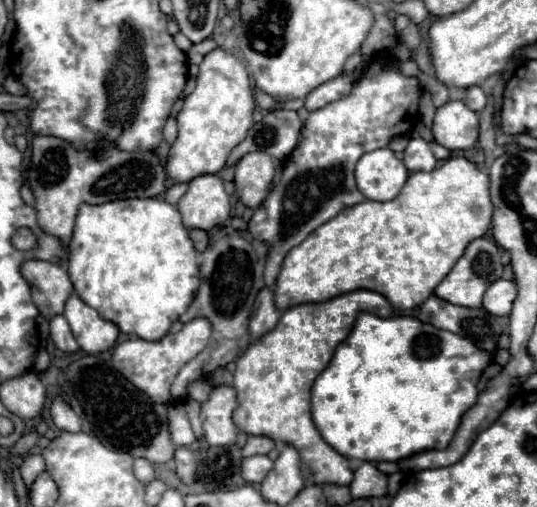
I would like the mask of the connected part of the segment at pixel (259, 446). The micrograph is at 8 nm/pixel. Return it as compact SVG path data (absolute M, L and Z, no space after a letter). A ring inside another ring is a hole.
M250 435L246 445L242 447L242 455L244 457L250 457L254 453L268 453L270 449L276 447L276 441L270 439L270 437L264 437L264 435Z

